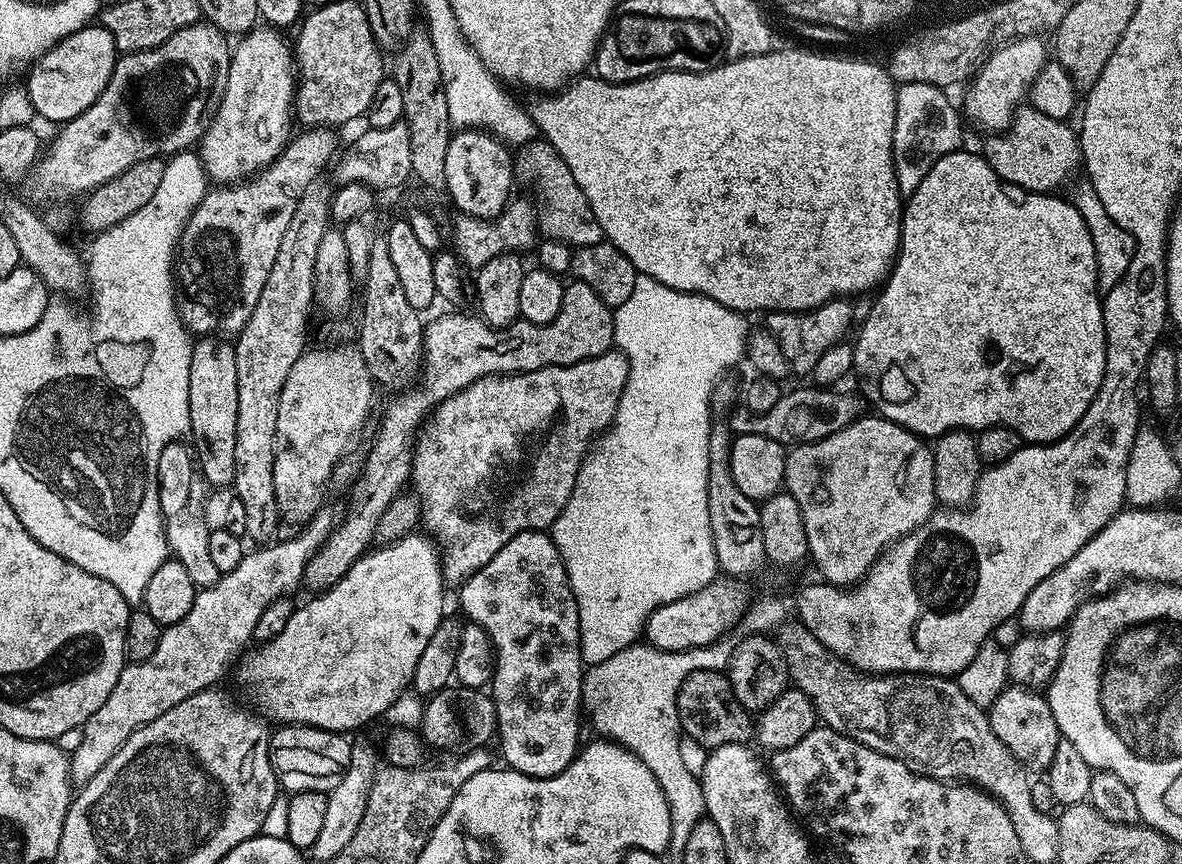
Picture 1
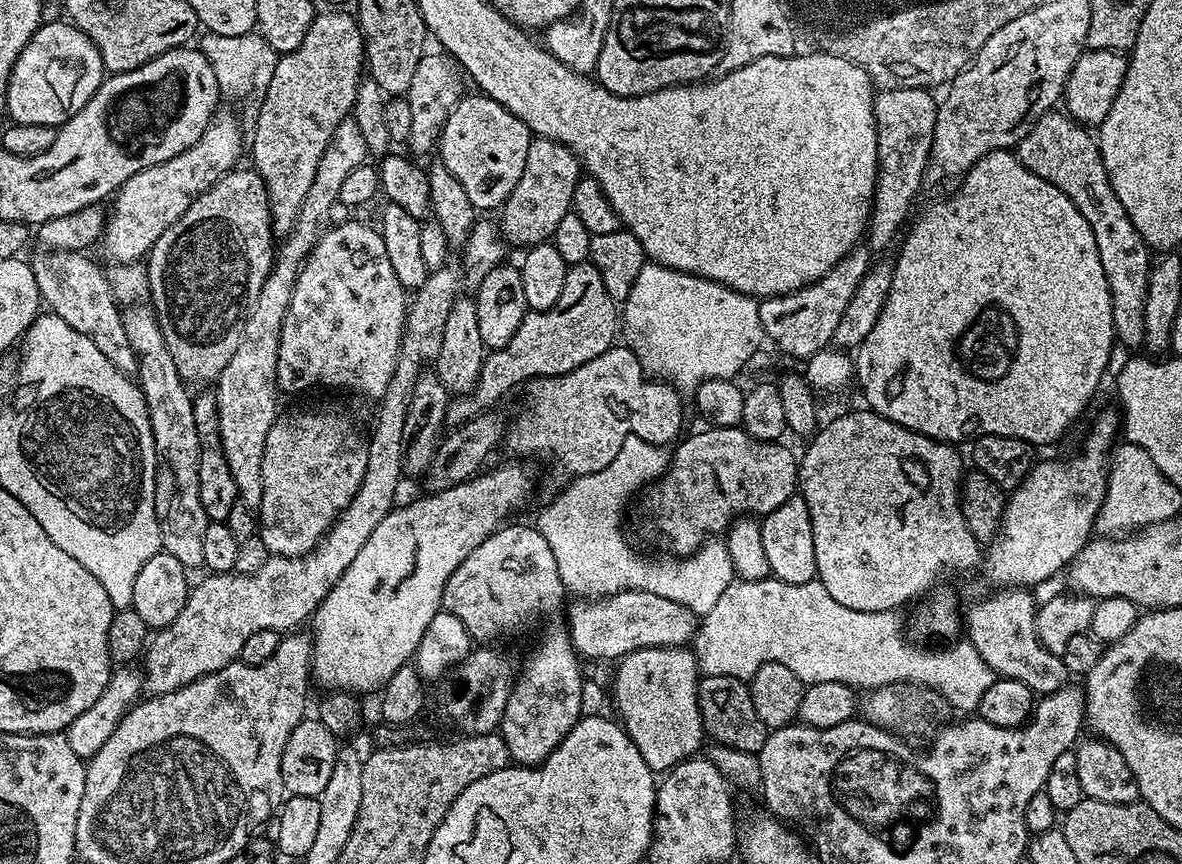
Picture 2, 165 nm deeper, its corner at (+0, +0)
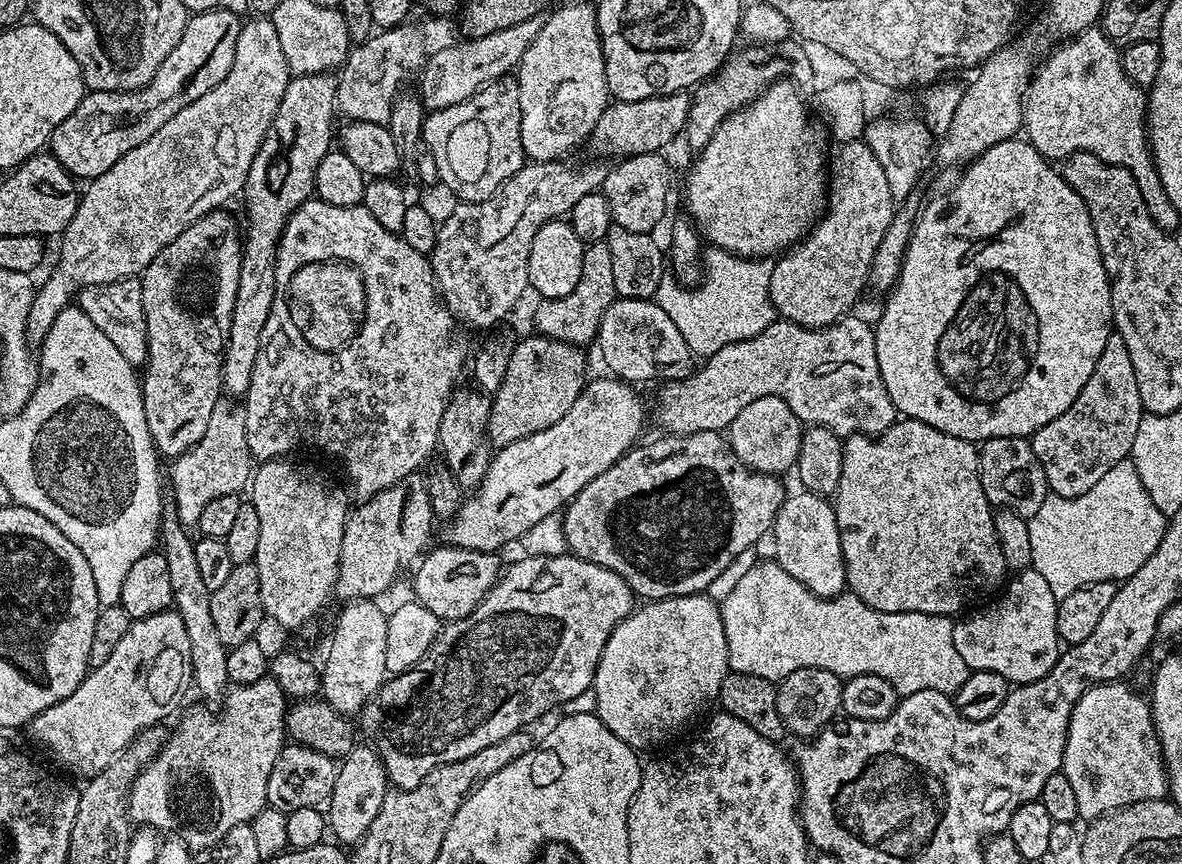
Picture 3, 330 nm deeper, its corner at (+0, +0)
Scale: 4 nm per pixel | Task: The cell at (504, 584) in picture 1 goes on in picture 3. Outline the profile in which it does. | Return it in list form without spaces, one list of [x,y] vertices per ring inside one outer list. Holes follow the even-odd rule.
[[[455,546],[443,547],[433,547],[415,565],[415,599],[422,606],[426,606],[426,610],[433,612],[441,622],[465,620],[500,579],[502,563],[500,564],[499,555],[490,552],[472,552],[469,548]]]

